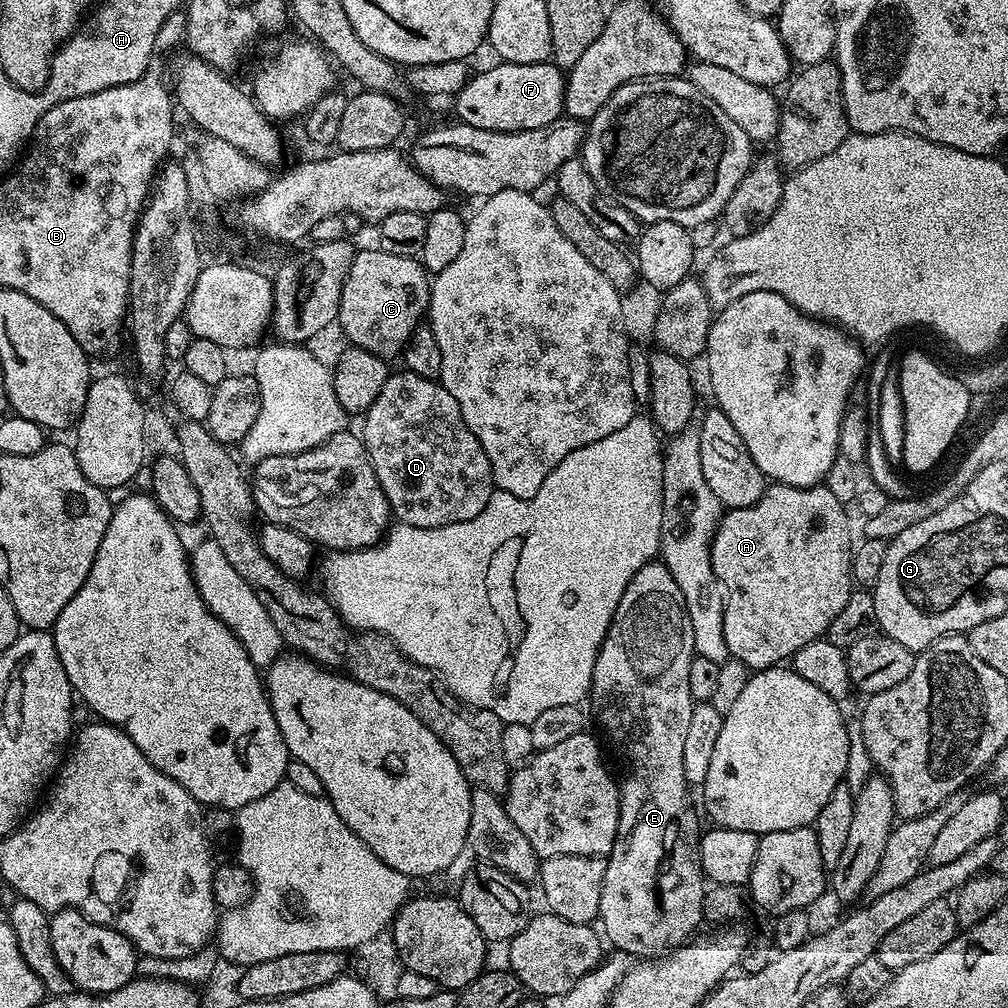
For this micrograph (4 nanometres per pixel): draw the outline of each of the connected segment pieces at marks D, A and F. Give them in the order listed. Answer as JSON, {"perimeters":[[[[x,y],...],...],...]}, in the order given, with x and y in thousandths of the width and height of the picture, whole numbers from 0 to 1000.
{"perimeters":[[[[397,367],[394,373],[393,370],[386,372],[383,383],[379,383],[379,391],[371,395],[364,409],[360,410],[359,417],[359,436],[371,462],[371,470],[375,470],[375,478],[385,495],[388,511],[396,519],[434,524],[446,522],[450,518],[462,518],[478,510],[490,487],[486,458],[466,423],[462,423],[458,407],[454,407],[454,399],[450,399],[446,387],[442,387],[439,381]]],[[[766,478],[759,483],[756,494],[752,494],[752,498],[748,498],[748,502],[724,504],[715,511],[706,535],[706,561],[708,569],[712,573],[715,583],[718,584],[716,629],[720,631],[720,641],[725,654],[736,656],[743,665],[769,663],[777,660],[789,647],[796,645],[796,641],[814,634],[820,628],[823,617],[827,617],[827,613],[831,613],[835,601],[839,601],[839,597],[847,585],[845,573],[847,539],[845,540],[845,528],[841,525],[841,508],[842,505],[838,500],[831,498],[831,494],[827,494],[827,490],[823,490],[823,486],[819,482],[793,484]]],[[[492,62],[489,67],[476,71],[465,77],[455,92],[450,95],[452,101],[451,118],[458,123],[465,123],[474,129],[490,131],[517,131],[518,129],[534,129],[538,125],[546,125],[546,121],[555,119],[561,114],[560,85],[562,75],[557,68],[547,62],[539,63],[502,63]]]]}

